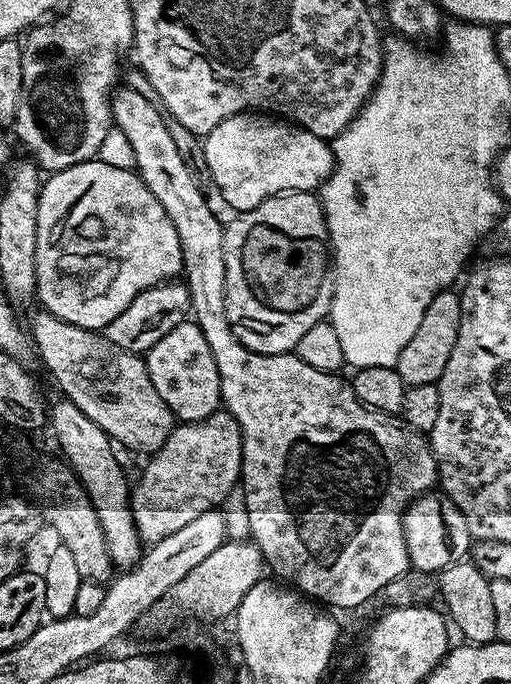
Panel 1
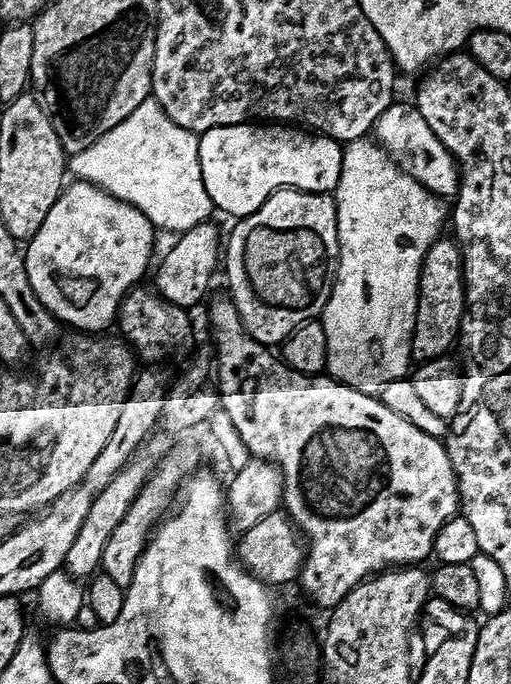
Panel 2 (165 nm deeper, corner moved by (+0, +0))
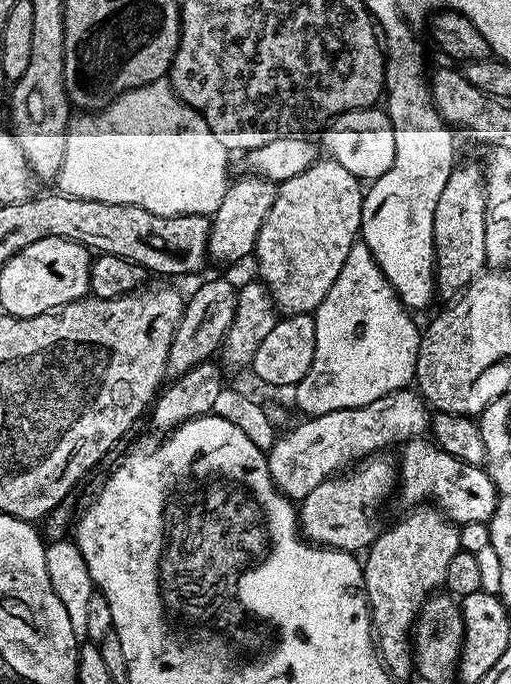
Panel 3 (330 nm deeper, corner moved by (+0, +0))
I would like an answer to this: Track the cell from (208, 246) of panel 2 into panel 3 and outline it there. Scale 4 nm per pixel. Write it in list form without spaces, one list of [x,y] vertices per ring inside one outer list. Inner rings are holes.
[[[244,174],[241,180],[233,179],[229,183],[226,194],[222,198],[222,206],[218,206],[218,210],[210,217],[212,232],[208,235],[208,255],[213,261],[216,259],[220,264],[236,264],[247,256],[249,259],[255,253],[258,230],[262,230],[262,222],[266,222],[266,214],[270,214],[270,206],[274,206],[276,189],[277,185],[273,181],[255,174]]]

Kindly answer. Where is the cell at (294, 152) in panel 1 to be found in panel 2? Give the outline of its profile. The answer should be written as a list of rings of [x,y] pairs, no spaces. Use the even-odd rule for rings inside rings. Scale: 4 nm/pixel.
[[[280,122],[214,126],[199,133],[199,138],[198,162],[202,166],[206,194],[210,194],[213,209],[221,208],[231,218],[254,214],[280,188],[335,193],[342,174],[341,141],[333,136],[313,134],[300,126],[285,126]]]

